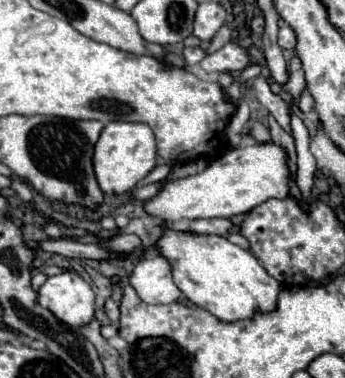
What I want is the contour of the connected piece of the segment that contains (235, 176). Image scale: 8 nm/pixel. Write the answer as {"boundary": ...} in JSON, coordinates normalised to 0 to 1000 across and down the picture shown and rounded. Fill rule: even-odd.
{"boundary":[[[699,270],[655,344],[664,381],[655,407],[626,418],[591,455],[568,466],[481,481],[475,497],[417,540],[423,561],[435,571],[470,577],[475,587],[510,587],[528,577],[672,577],[690,566],[713,566],[777,524],[835,524],[846,460],[835,444],[829,397],[794,376],[754,381],[719,357],[699,360],[696,349],[675,349],[710,336],[722,312],[722,283]]]}

